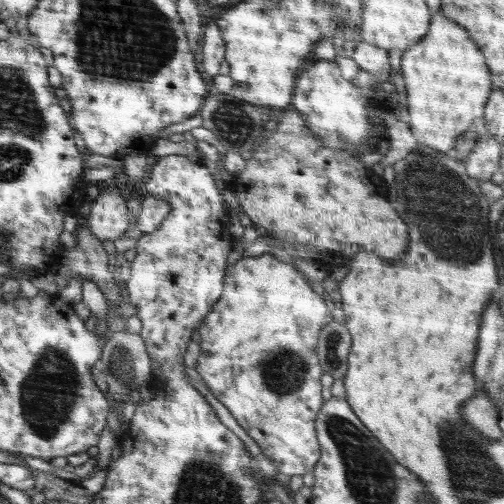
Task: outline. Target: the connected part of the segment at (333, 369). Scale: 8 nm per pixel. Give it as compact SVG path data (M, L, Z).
M333 320L322 328L316 354L324 373L330 374L336 380L344 378L344 374L348 370L350 344L352 344L352 340L350 340L345 323Z

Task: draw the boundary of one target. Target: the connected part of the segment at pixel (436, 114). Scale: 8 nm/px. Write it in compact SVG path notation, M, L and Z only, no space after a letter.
M440 9L431 14L430 27L426 35L403 52L401 68L408 101L405 119L416 142L432 149L436 148L442 153L452 152L462 132L473 128L474 120L483 116L486 101L494 87L490 69L484 60L484 53L472 41L468 29L444 16Z

